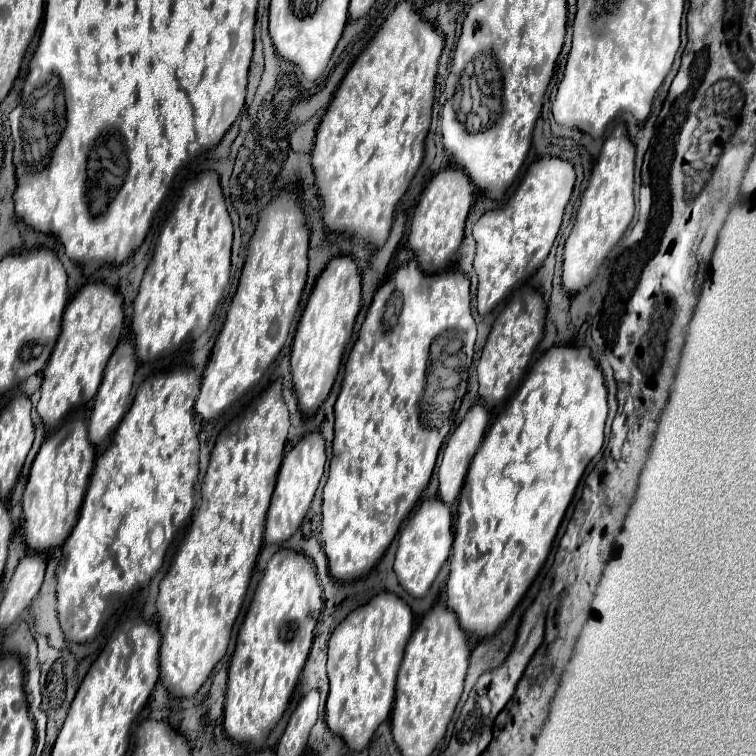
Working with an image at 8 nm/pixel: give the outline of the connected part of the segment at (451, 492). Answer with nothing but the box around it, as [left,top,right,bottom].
[440,404,488,504]

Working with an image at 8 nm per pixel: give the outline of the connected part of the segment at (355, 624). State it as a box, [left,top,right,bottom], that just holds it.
[326,592,412,750]

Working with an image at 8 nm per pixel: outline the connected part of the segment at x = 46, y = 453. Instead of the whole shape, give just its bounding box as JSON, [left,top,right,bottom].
[24,416,94,552]

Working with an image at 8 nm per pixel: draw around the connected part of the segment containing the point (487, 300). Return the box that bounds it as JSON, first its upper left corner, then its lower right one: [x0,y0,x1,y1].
[474,158,576,314]

